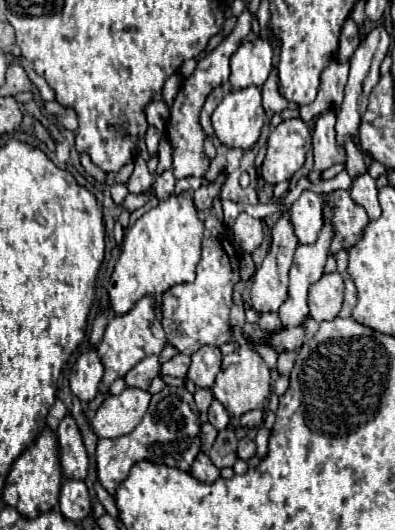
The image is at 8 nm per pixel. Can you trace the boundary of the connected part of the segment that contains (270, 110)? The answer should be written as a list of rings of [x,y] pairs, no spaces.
[[[276,66],[272,68],[266,84],[262,86],[262,106],[264,106],[264,110],[266,110],[268,116],[278,114],[284,108],[298,110],[297,104],[289,102],[286,98],[282,98],[282,94],[278,92],[278,72],[276,72]]]

